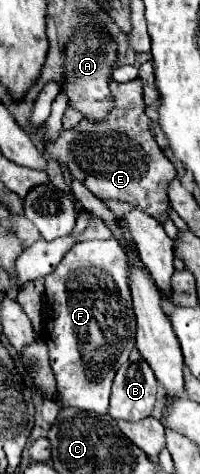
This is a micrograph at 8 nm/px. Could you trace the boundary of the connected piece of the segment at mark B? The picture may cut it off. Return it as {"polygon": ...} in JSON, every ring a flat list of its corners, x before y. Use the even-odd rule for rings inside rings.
{"polygon":[[134,348,128,362,116,372,108,414,112,418,134,422,152,414,156,398,158,380,148,362]]}

